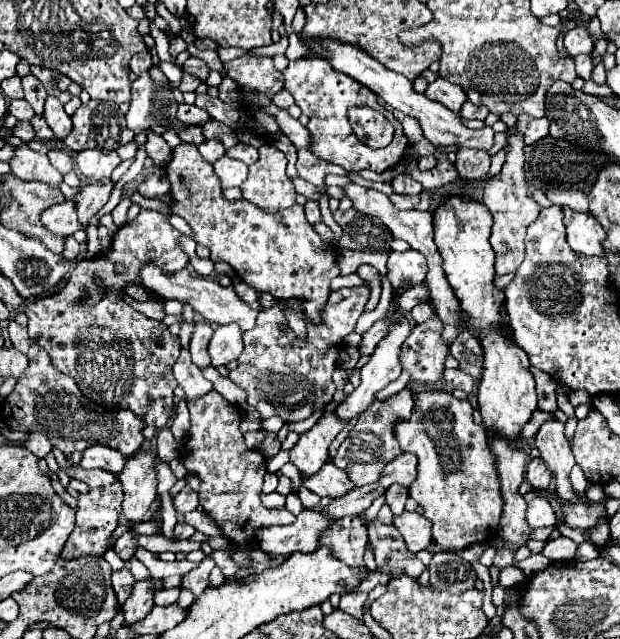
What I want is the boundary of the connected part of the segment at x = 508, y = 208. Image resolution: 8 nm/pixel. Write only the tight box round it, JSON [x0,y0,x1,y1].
[483,129,539,277]

